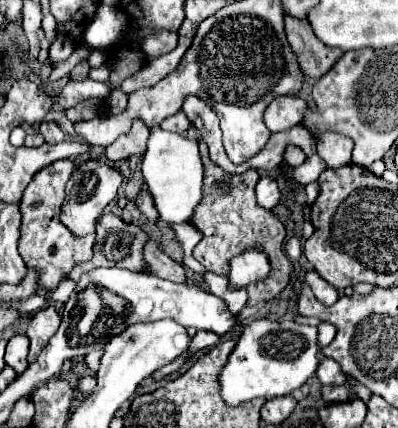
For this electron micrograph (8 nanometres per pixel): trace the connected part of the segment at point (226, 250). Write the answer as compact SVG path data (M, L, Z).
M199 141L199 151L203 161L203 197L195 207L189 223L197 227L203 239L193 249L193 255L197 261L205 265L207 271L215 275L229 275L229 261L233 257L253 247L265 251L271 271L267 279L247 285L247 293L249 293L247 305L253 307L257 303L271 301L281 289L287 287L289 275L293 271L291 261L281 251L281 243L285 239L285 227L271 211L265 211L255 203L255 185L259 181L259 173L255 169L249 169L241 175L229 175L211 163L211 159L207 157L207 145L203 141Z

